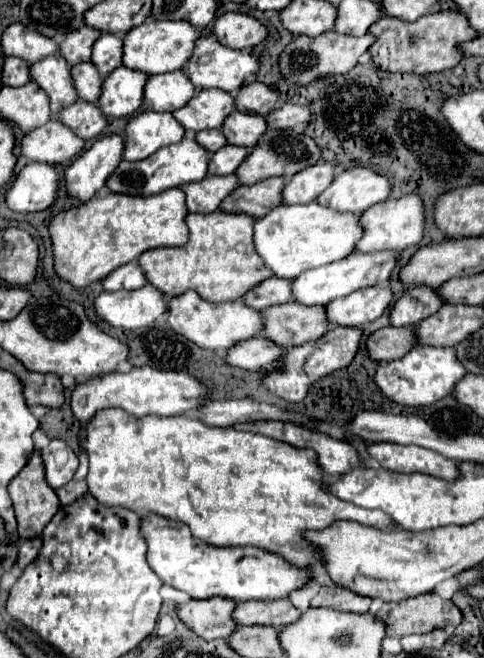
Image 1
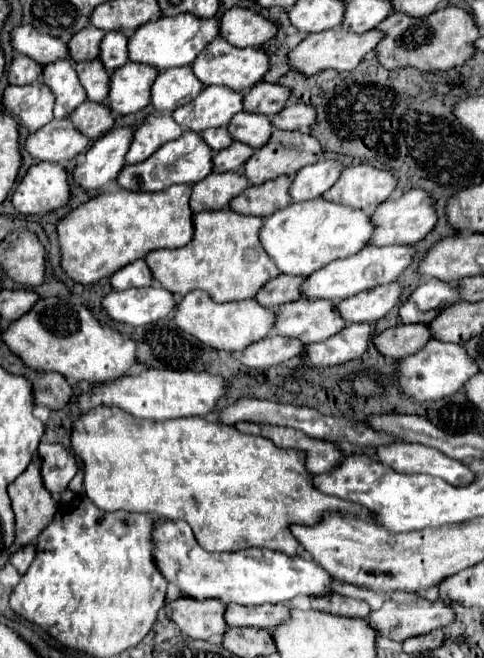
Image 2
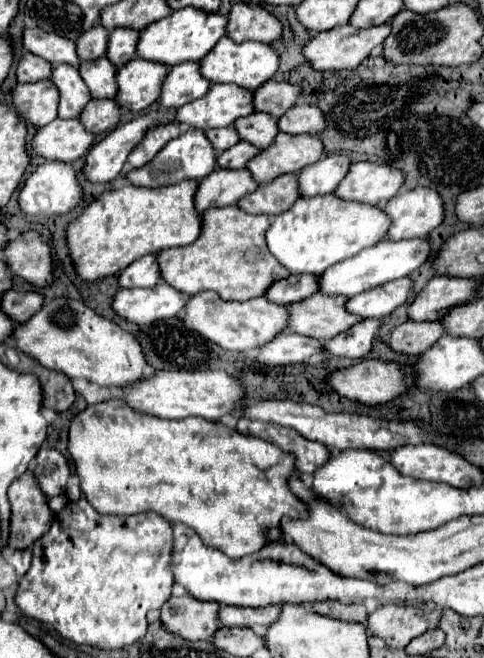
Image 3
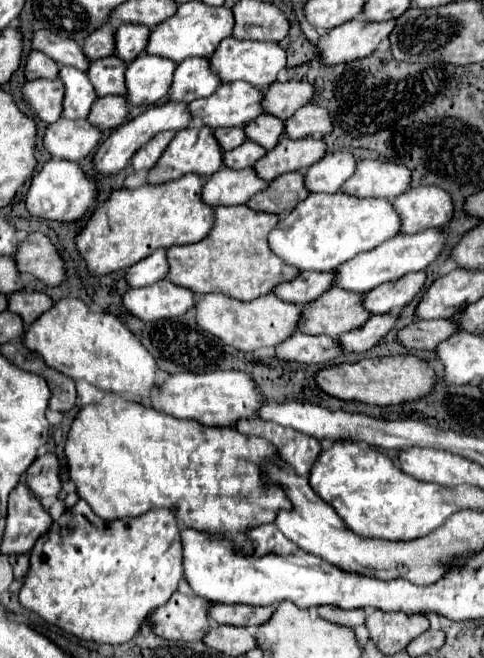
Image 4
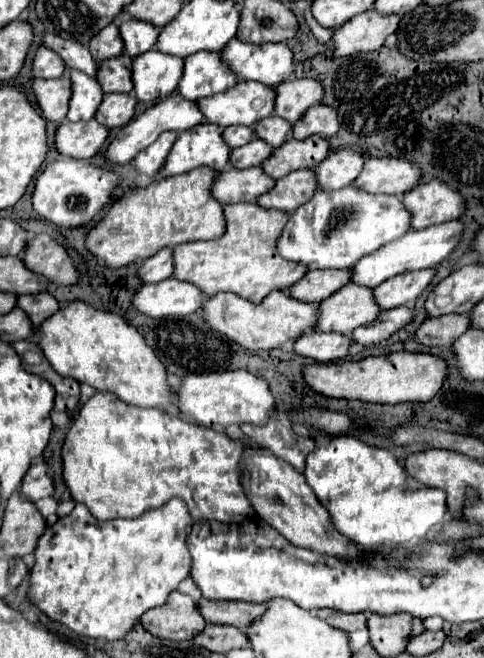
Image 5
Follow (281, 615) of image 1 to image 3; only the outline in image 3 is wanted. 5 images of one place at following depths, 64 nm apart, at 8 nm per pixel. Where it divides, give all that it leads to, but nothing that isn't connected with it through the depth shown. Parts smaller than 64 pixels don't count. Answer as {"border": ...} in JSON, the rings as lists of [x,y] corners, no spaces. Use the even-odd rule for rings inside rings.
{"border":[[[222,606],[220,622],[222,626],[250,626],[250,628],[268,628],[274,624],[282,612],[282,606],[266,606],[266,608],[238,608],[238,606]]]}

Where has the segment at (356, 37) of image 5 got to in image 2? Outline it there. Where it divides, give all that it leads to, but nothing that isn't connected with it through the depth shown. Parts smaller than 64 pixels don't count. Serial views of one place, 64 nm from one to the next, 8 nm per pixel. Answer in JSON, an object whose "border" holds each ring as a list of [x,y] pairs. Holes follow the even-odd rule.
{"border":[[[334,28],[334,30],[310,34],[296,48],[292,48],[288,52],[288,66],[290,66],[290,70],[298,72],[304,78],[314,76],[314,74],[328,70],[328,68],[338,70],[338,72],[350,72],[360,64],[360,60],[366,52],[374,50],[374,46],[380,42],[380,38],[382,38],[382,32],[378,32],[378,30],[354,34],[354,32],[342,32],[340,28]]]}

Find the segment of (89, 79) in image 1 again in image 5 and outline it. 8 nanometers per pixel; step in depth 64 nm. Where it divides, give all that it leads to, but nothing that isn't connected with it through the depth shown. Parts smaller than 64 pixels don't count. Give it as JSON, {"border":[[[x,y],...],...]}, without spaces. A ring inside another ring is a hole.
{"border":[[[122,54],[98,64],[96,80],[102,86],[102,92],[130,92],[130,64],[132,60]]]}

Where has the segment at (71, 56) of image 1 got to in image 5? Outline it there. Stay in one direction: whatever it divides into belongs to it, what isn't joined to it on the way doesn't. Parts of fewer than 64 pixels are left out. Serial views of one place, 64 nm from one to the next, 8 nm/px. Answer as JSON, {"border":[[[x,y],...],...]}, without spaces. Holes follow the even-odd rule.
{"border":[[[108,24],[106,28],[102,28],[102,32],[98,32],[90,44],[90,54],[92,58],[98,60],[108,60],[110,56],[120,56],[122,54],[122,40],[118,36],[118,26],[116,24]]]}

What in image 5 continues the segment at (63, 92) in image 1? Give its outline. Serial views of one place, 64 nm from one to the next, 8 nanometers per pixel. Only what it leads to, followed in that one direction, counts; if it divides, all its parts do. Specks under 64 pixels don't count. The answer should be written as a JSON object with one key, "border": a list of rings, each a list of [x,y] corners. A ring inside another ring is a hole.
{"border":[[[68,68],[68,76],[72,82],[72,96],[68,104],[68,120],[92,120],[98,108],[98,102],[102,102],[104,94],[98,88],[98,82],[90,78],[84,72],[78,72],[74,68]]]}

